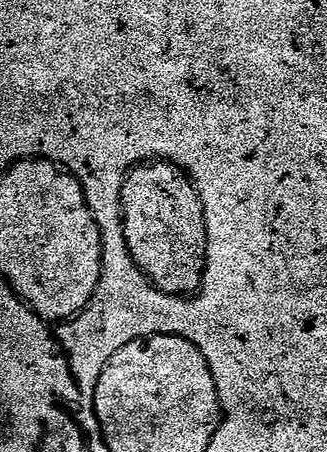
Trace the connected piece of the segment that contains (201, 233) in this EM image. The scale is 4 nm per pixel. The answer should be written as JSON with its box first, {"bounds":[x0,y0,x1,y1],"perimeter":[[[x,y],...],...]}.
{"bounds":[121,160,207,296],"perimeter":[[[150,160],[140,166],[134,166],[126,174],[125,182],[121,185],[121,227],[135,264],[157,289],[165,294],[182,296],[192,296],[200,290],[205,275],[207,220],[203,200],[184,170],[174,166],[172,162],[160,160]]]}

